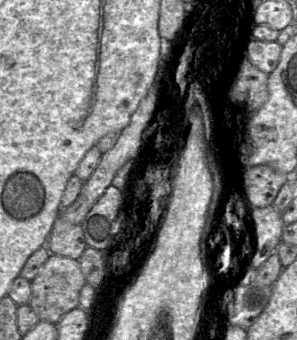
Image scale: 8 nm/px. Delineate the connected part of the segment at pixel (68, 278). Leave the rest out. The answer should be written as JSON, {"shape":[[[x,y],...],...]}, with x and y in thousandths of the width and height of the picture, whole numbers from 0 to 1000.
{"shape":[[[172,747],[104,826],[108,862],[98,897],[131,941],[192,953],[222,921],[266,900],[269,856],[286,835],[290,821],[263,765]]]}

